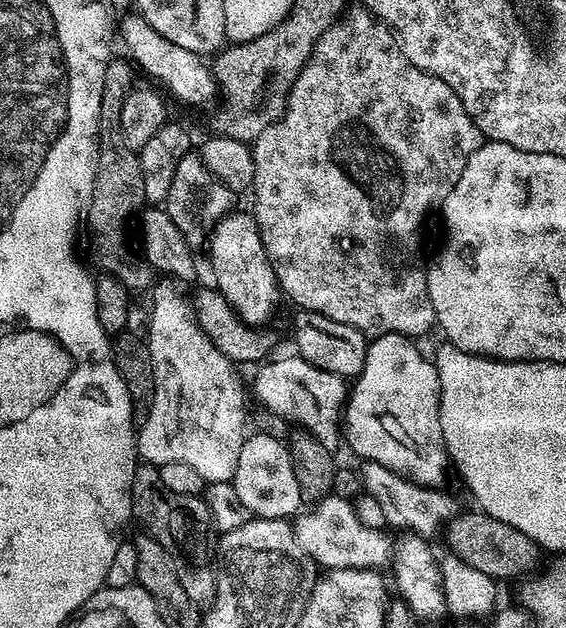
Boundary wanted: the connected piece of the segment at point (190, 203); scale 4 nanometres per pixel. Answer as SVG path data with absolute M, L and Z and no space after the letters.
M191 151L179 159L179 167L175 167L175 179L171 179L171 191L167 191L163 208L165 214L179 227L187 243L194 247L204 246L210 240L213 228L225 217L234 212L235 194L225 186L211 171L207 171L200 152Z

